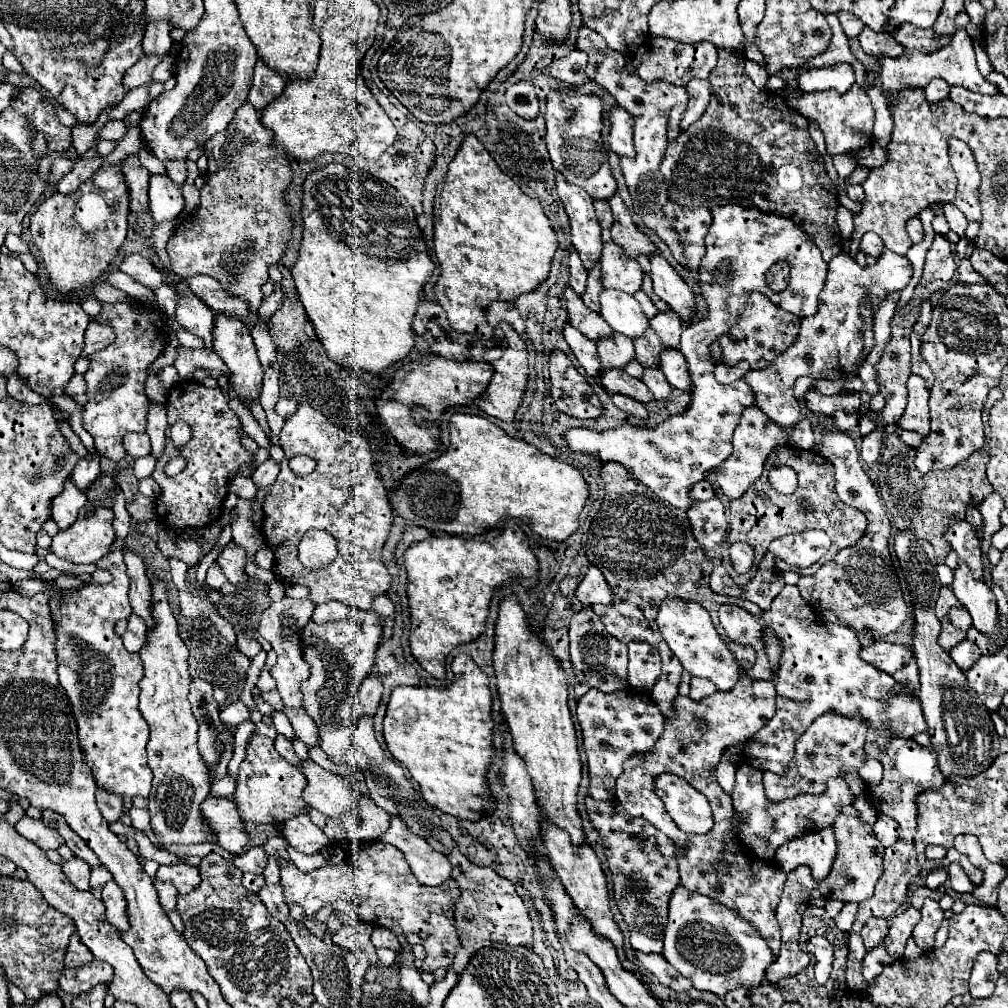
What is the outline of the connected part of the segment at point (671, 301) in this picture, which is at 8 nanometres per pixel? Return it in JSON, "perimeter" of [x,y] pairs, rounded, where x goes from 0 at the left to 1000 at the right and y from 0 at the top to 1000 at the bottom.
{"perimeter":[[[653,251],[647,257],[647,279],[649,291],[663,301],[663,305],[673,311],[675,318],[683,320],[690,309],[690,297],[677,275],[665,265],[665,261]]]}

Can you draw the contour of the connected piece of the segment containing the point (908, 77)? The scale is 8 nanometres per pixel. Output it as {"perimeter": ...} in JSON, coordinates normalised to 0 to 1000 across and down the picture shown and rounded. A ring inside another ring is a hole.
{"perimeter":[[[948,29],[944,41],[935,47],[933,51],[927,51],[927,53],[901,53],[899,51],[899,57],[891,57],[891,61],[887,59],[879,59],[879,61],[871,61],[873,63],[873,80],[875,80],[875,90],[877,94],[881,96],[881,100],[885,100],[883,94],[891,92],[893,88],[897,86],[919,86],[927,76],[933,76],[937,78],[940,84],[952,84],[952,86],[958,86],[962,90],[968,90],[968,92],[978,92],[978,94],[988,94],[992,92],[988,84],[980,82],[970,66],[968,66],[968,59],[966,59],[966,47],[964,47],[964,39],[960,37],[958,29]]]}

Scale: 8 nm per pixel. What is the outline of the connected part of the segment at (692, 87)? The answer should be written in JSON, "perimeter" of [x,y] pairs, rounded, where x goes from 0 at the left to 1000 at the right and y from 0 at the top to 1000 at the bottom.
{"perimeter":[[[687,78],[681,84],[681,90],[683,90],[683,110],[681,110],[679,118],[675,120],[677,130],[683,128],[683,124],[690,122],[696,116],[698,108],[702,106],[704,94],[706,94],[706,84],[702,78]]]}

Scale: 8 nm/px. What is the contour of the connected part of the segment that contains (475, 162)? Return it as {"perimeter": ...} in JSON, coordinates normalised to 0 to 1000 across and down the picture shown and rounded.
{"perimeter":[[[470,134],[462,136],[450,160],[444,164],[442,178],[433,188],[431,219],[431,251],[438,265],[431,285],[435,301],[442,309],[446,324],[452,330],[468,330],[472,336],[486,336],[490,326],[482,318],[482,305],[488,299],[510,299],[514,293],[528,291],[544,277],[548,255],[554,247],[552,231],[536,201],[518,191]]]}

